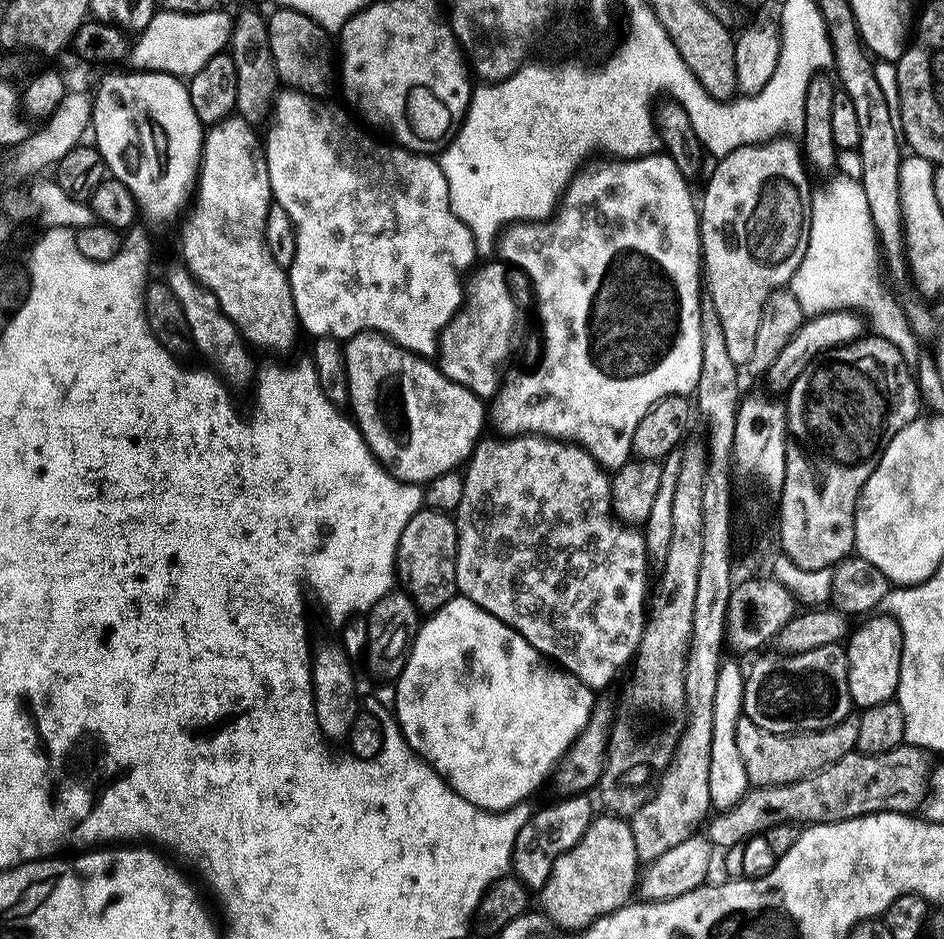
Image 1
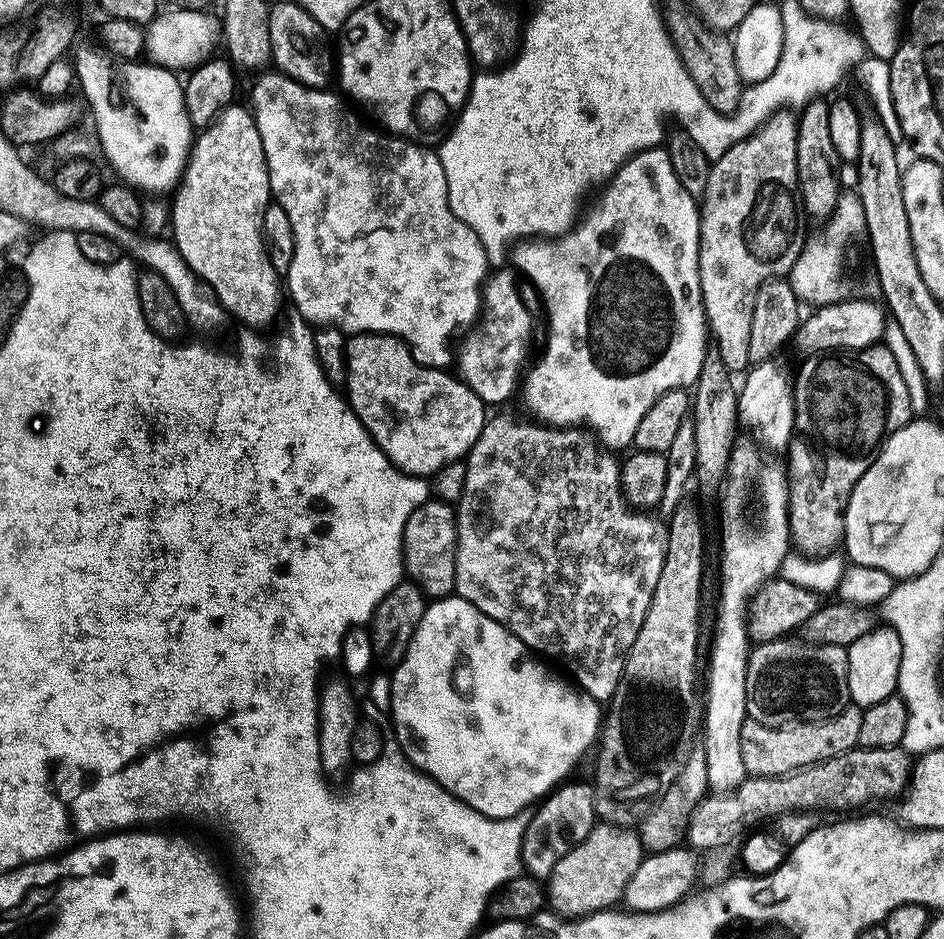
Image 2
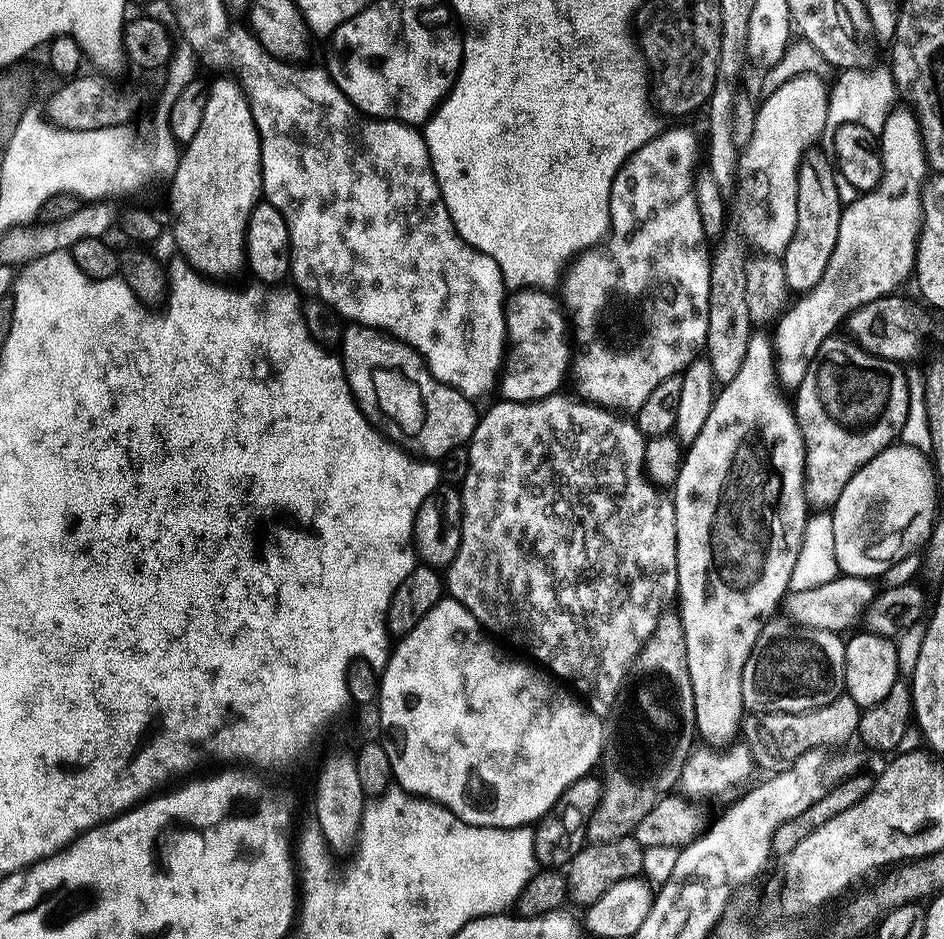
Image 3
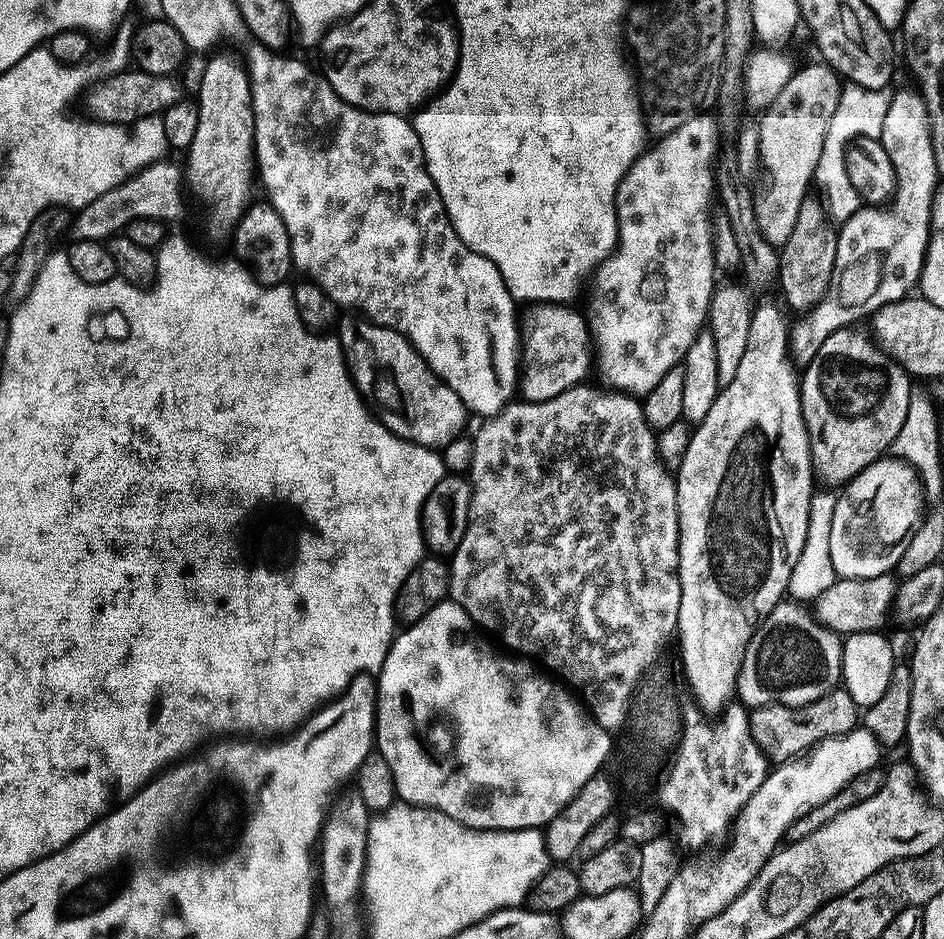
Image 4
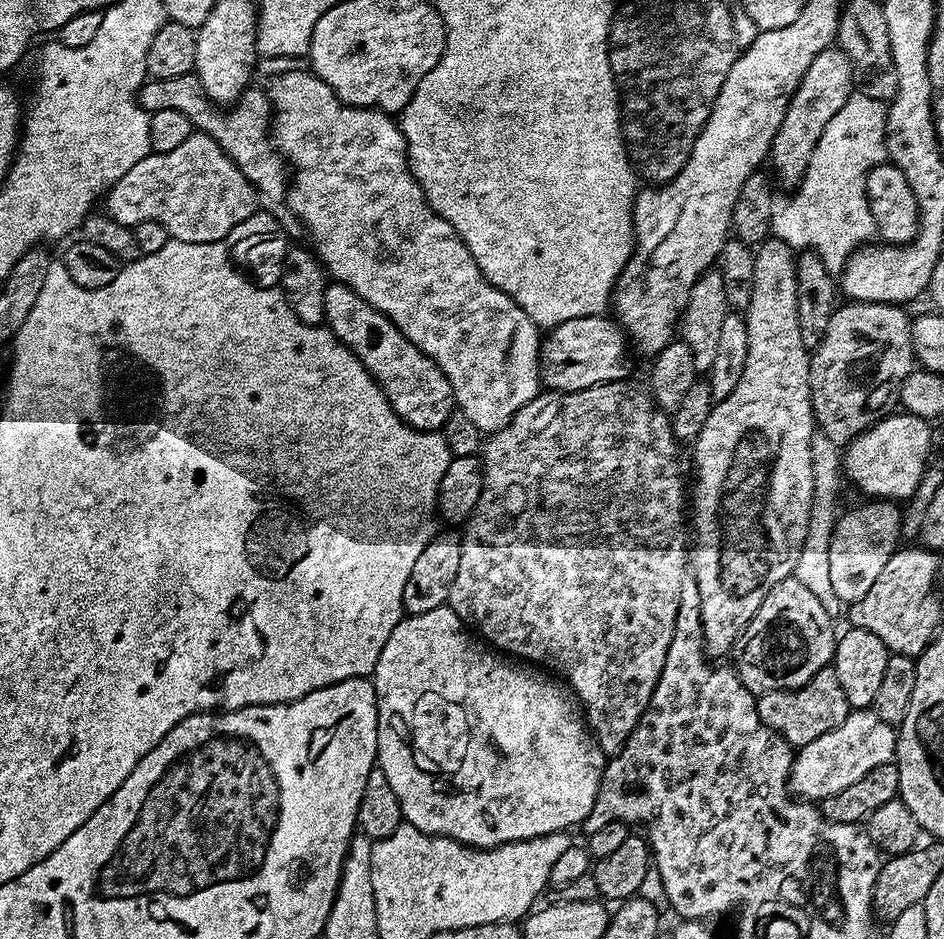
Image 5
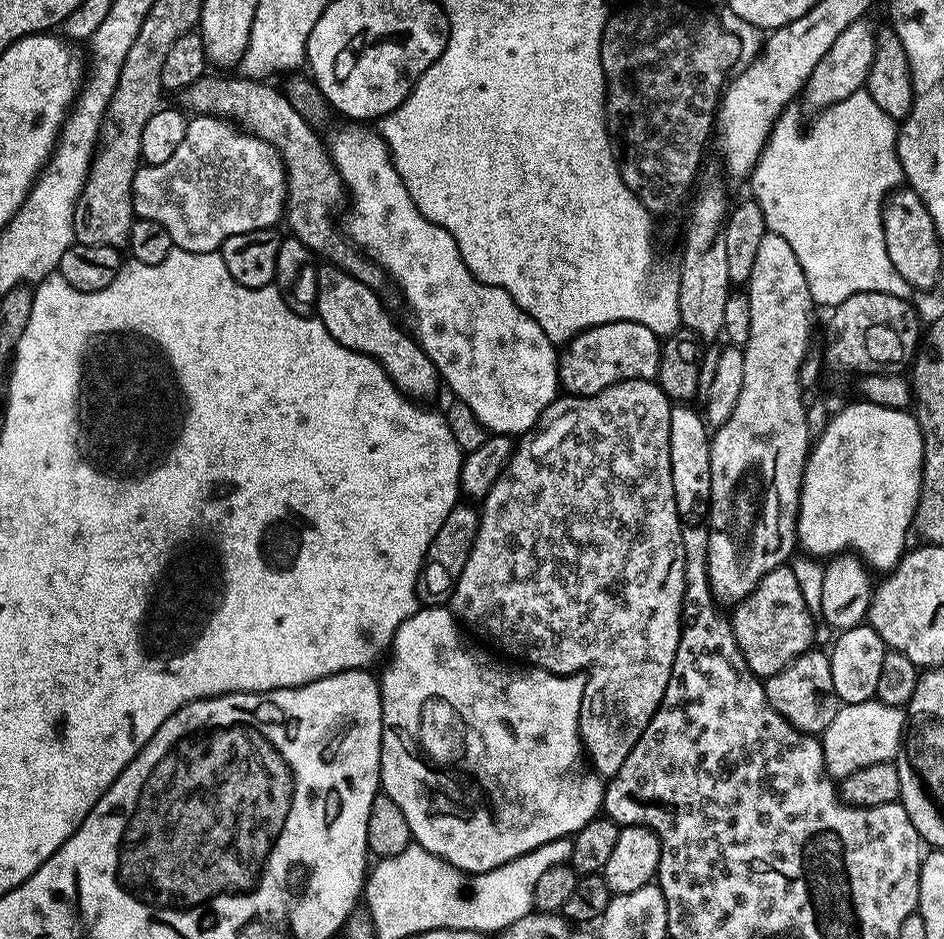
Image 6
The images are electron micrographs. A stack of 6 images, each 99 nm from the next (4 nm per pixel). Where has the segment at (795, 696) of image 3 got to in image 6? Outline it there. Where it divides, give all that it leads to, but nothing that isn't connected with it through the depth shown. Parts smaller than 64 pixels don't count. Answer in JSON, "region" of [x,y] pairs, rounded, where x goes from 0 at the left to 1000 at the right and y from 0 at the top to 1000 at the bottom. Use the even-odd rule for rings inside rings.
{"region":[[[827,603],[816,607],[807,620],[790,638],[779,644],[780,653],[774,653],[775,670],[780,672],[780,683],[790,701],[790,709],[800,720],[813,722],[824,718],[841,701],[861,689],[864,681],[862,657],[855,647],[854,639],[846,627],[845,618],[838,604]]]}

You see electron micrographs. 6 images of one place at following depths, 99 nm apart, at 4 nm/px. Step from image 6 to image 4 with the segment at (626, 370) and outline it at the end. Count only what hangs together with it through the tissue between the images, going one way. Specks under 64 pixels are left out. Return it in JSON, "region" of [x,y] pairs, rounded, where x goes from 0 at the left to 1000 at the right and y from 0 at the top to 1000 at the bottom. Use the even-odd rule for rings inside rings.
{"region":[[[575,324],[567,329],[570,334],[570,354],[576,354],[581,358],[574,358],[574,362],[566,360],[566,364],[553,364],[553,368],[570,368],[574,364],[574,371],[561,371],[561,375],[553,375],[553,406],[551,413],[554,425],[559,428],[569,426],[582,426],[600,415],[618,410],[623,400],[623,395],[629,392],[629,363],[627,351],[618,335],[606,329],[606,326],[592,326],[590,324]]]}

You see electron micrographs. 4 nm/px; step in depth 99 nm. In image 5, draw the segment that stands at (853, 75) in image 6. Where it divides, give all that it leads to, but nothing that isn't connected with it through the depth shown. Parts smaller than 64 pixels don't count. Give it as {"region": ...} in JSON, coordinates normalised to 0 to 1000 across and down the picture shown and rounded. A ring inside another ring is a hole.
{"region":[[[889,49],[871,53],[867,62],[854,75],[845,96],[837,104],[833,121],[828,126],[828,134],[824,134],[822,146],[818,149],[816,159],[816,175],[822,178],[821,191],[831,196],[846,197],[851,192],[858,168],[867,155],[867,147],[879,134],[879,126],[896,113],[896,109],[905,101],[905,86],[903,83],[903,67]]]}

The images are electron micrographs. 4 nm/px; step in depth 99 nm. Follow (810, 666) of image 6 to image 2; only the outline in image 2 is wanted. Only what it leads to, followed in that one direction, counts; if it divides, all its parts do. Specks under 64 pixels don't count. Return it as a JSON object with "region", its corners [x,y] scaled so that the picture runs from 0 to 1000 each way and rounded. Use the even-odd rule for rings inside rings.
{"region":[[[899,749],[887,763],[878,767],[842,767],[836,771],[808,771],[802,767],[789,765],[786,769],[784,798],[786,799],[786,816],[793,827],[832,826],[843,822],[846,818],[856,818],[868,809],[878,809],[888,803],[901,801],[909,793],[909,781],[913,778],[913,755],[908,750]]]}

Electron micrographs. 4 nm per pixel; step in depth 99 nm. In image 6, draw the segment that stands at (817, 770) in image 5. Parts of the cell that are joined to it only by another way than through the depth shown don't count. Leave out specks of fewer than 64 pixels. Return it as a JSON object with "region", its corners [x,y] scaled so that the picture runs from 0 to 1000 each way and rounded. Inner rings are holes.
{"region":[[[927,743],[891,752],[888,760],[883,760],[883,769],[879,769],[879,773],[875,773],[871,782],[873,812],[877,815],[877,825],[882,829],[892,829],[926,812],[948,810],[958,787],[959,774],[958,754],[939,752]]]}

